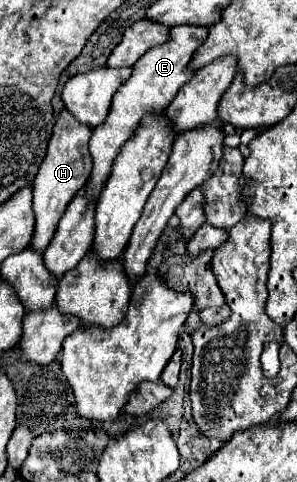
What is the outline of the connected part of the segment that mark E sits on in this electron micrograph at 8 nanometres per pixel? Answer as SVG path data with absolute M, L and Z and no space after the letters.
M197 25L171 27L169 39L163 45L149 49L133 65L133 75L129 77L129 81L123 83L123 87L113 97L113 105L107 115L107 121L101 123L99 127L95 127L93 135L89 139L89 151L93 155L93 173L87 183L89 199L99 197L99 191L103 189L105 181L109 179L111 165L113 165L113 159L117 157L117 151L133 135L141 117L147 113L161 113L173 101L177 91L195 75L195 71L189 69L189 61L191 61L193 53L197 51L197 47L207 39L207 35L209 35L209 27L197 27Z

